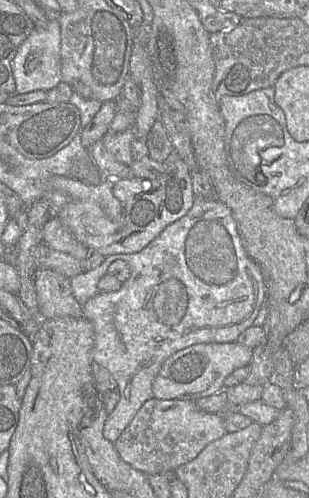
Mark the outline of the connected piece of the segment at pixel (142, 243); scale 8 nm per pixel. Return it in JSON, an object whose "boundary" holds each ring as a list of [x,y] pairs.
{"boundary":[[[172,151],[163,164],[164,172],[153,180],[105,178],[98,185],[91,185],[70,177],[53,176],[46,181],[46,192],[60,192],[67,196],[68,202],[55,215],[73,237],[87,248],[97,251],[103,257],[137,253],[193,206],[192,176],[186,163]]]}

